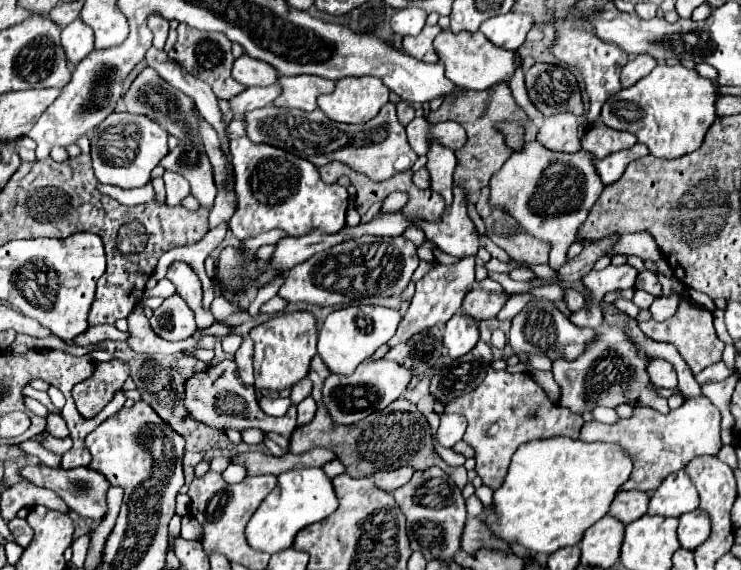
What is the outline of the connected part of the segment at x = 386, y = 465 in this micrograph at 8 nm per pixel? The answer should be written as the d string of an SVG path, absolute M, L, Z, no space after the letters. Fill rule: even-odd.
M314 356L312 360L312 370L308 374L308 378L314 382L314 400L318 404L316 416L310 424L298 426L292 436L290 436L290 452L304 452L310 448L330 448L332 452L336 452L338 460L346 466L348 474L352 478L364 478L364 476L372 476L376 472L382 470L394 470L400 468L402 464L414 464L416 470L426 470L428 466L438 466L442 468L448 476L452 476L452 480L456 482L456 486L462 490L468 484L466 478L466 468L458 466L452 468L448 466L436 452L434 452L434 442L432 442L432 434L430 434L430 426L426 422L426 418L420 414L418 418L414 414L408 414L404 410L392 410L386 408L382 412L374 412L370 416L366 416L364 420L344 426L344 424L334 424L334 420L330 418L326 406L322 404L322 384L324 380L330 376L328 366L324 364L324 360L320 356Z

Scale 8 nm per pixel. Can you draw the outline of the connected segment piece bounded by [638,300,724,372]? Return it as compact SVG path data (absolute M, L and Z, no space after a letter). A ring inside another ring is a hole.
M680 300L680 308L678 312L664 320L664 322L654 322L654 320L648 320L638 324L640 330L656 340L656 342L668 342L668 344L674 344L678 348L678 352L682 354L684 360L690 360L690 368L692 370L698 370L702 372L706 366L718 362L722 358L722 350L724 350L724 342L718 340L716 332L714 332L714 326L712 326L712 312L708 312L706 308L698 308L694 306L692 302L688 300Z

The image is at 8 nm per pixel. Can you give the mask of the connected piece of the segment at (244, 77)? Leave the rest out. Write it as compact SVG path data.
M242 54L234 62L234 78L246 86L272 86L278 82L280 74L270 64L250 58L248 54Z

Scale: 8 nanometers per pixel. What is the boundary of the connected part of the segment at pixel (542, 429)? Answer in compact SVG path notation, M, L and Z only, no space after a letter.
M488 368L486 378L478 388L462 396L462 400L448 404L446 414L462 414L468 420L468 432L464 440L476 450L476 474L482 478L482 484L492 490L502 486L512 454L518 450L518 446L530 440L554 436L578 438L584 424L582 416L574 416L572 412L566 412L566 408L554 406L544 388L540 388L528 372L510 374L508 370L494 368Z

